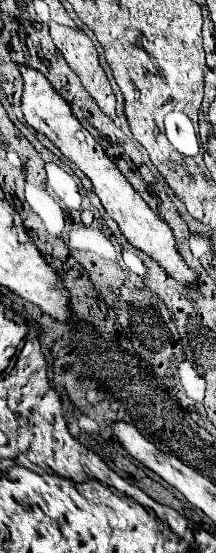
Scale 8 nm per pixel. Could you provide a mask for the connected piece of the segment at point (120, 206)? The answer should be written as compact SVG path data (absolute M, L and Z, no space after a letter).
M16 65L16 69L22 75L24 81L24 93L22 93L22 113L26 117L26 123L30 127L34 127L40 135L48 137L62 153L68 161L72 161L94 185L94 193L100 197L102 207L106 209L106 213L118 223L120 231L124 233L124 237L138 247L140 251L144 251L146 255L150 255L154 261L158 261L166 273L170 277L174 277L176 281L184 283L184 285L194 285L194 273L186 267L186 263L182 261L182 257L178 255L176 247L174 247L174 235L170 231L170 227L146 205L146 201L132 189L132 185L126 181L126 177L118 171L118 167L106 157L104 149L100 147L100 143L78 123L78 119L72 115L70 105L62 99L62 95L58 91L54 91L54 87L50 85L50 81L36 69L26 67L26 65Z

